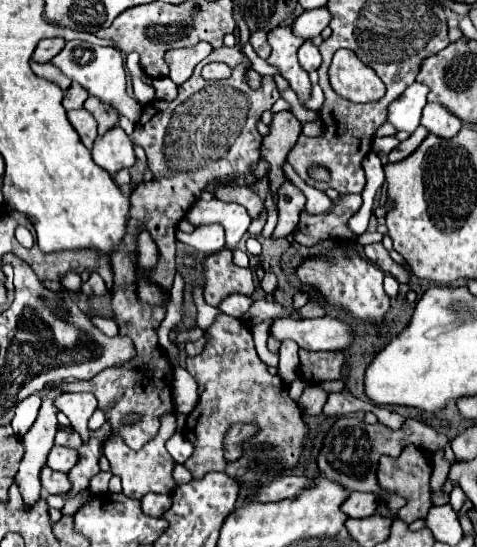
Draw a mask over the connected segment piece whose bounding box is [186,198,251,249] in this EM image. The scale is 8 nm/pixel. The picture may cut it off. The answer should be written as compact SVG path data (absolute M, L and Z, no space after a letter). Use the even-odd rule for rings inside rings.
M197 200L186 214L187 220L197 227L205 222L219 222L227 230L226 247L235 249L247 232L251 218L247 218L247 210L239 204L211 200Z

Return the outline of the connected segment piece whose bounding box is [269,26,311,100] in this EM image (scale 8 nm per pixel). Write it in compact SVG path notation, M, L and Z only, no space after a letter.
M277 26L275 30L269 32L269 44L273 48L269 56L269 64L281 70L283 78L287 78L291 88L297 92L299 100L307 100L311 92L309 76L299 66L299 60L297 60L297 50L303 42L305 42L303 38L293 34L291 26Z

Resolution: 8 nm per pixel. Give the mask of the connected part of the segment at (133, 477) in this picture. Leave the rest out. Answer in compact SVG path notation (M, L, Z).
M173 412L163 414L161 418L161 428L157 432L157 438L153 438L151 442L147 442L147 446L143 446L143 450L135 452L131 450L121 436L109 436L103 444L103 454L111 464L111 474L121 478L123 484L123 494L129 498L143 498L149 492L157 492L157 494L171 494L171 490L175 490L175 480L173 480L173 468L175 468L175 460L171 458L171 454L165 450L165 442L175 434L177 428L177 418Z

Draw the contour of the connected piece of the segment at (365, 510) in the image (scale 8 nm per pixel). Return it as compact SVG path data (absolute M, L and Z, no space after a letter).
M351 492L351 496L347 498L347 502L341 506L341 510L349 518L365 518L365 516L373 516L379 504L381 504L381 498L375 496L375 494Z

